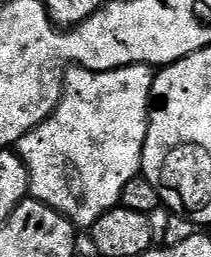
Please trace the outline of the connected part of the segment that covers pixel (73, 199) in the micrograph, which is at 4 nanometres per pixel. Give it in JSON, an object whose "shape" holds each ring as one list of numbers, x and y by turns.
{"shape":[[146,63,120,67,118,71,91,71,73,65,64,73,64,92,52,116,42,121,18,144,20,160,28,170,31,198,50,205,78,229,90,229,110,209,120,206,122,189,141,174,148,113,152,101,153,68]]}

